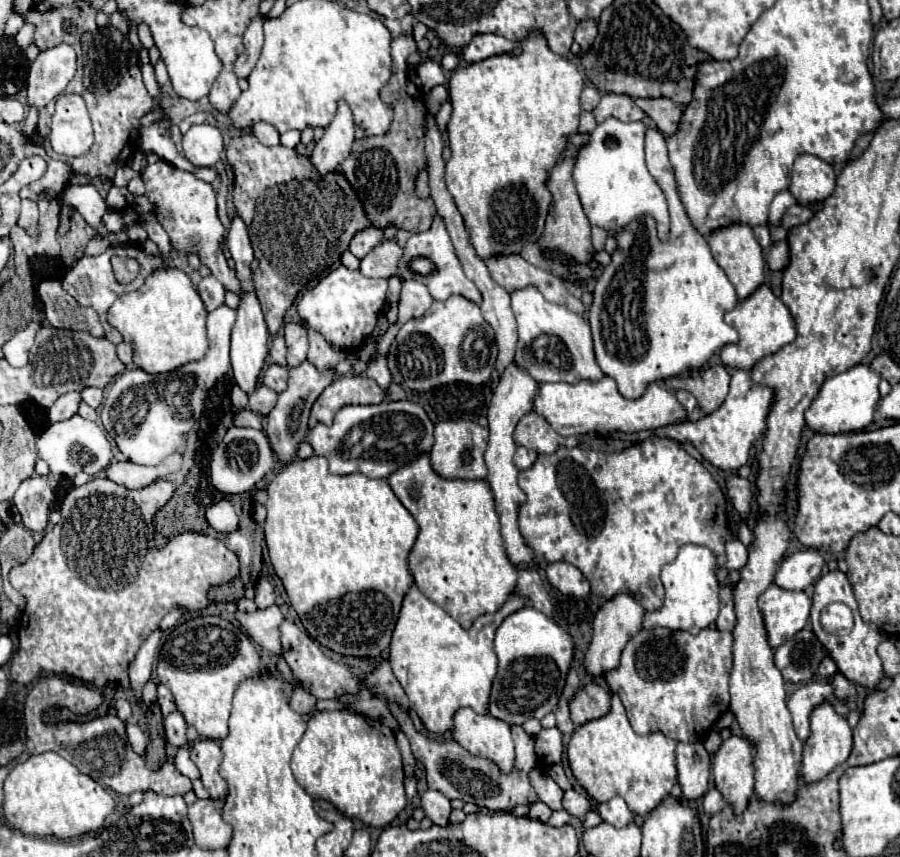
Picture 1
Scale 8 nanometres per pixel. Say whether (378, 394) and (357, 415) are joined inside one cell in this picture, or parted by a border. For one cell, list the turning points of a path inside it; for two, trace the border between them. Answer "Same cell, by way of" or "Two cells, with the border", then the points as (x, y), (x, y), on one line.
Two cells, with the border (309, 428), (313, 428), (317, 423), (331, 426), (334, 416), (344, 406), (376, 405), (381, 404), (388, 398)

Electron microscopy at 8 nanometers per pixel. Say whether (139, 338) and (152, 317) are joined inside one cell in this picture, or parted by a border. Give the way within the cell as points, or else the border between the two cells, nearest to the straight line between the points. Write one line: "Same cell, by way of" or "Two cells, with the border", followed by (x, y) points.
Same cell, by way of (150, 328)

